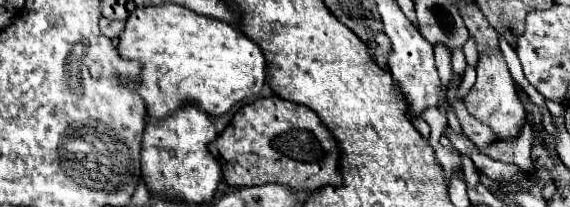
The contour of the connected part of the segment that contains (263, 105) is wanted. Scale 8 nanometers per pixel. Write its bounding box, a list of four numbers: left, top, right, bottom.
[209,96,341,190]

